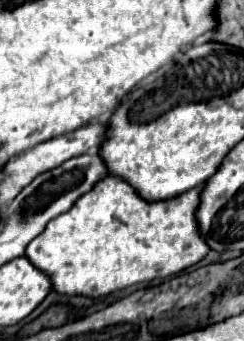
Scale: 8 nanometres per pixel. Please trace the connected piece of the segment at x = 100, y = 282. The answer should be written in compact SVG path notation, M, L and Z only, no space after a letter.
M109 175L101 179L89 193L77 199L77 203L63 215L55 217L41 235L27 245L25 255L33 265L45 271L51 281L53 289L67 295L87 295L87 297L103 297L113 291L125 289L135 283L153 281L157 277L169 277L199 263L207 253L209 245L201 235L197 223L197 209L201 203L201 193L205 183L185 191L173 199L165 201L145 201L123 177Z

